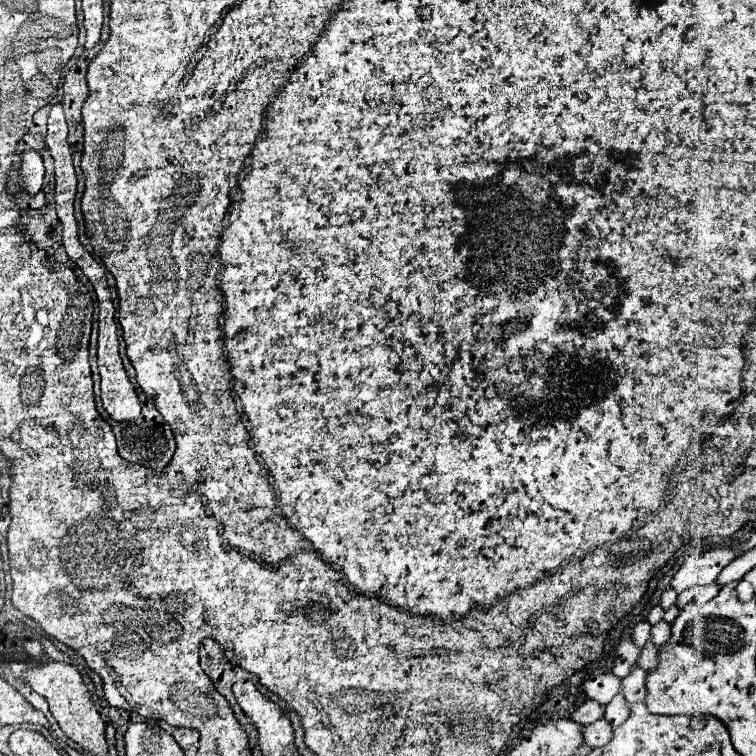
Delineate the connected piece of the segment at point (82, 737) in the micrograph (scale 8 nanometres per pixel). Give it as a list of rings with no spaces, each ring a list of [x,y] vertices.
[[[47,662],[33,666],[25,672],[25,682],[41,696],[47,698],[49,710],[53,718],[57,720],[59,728],[65,732],[67,738],[71,738],[75,744],[79,744],[89,754],[107,752],[107,740],[105,740],[105,722],[93,702],[91,692],[87,690],[83,676],[75,666],[69,666],[65,662]]]

